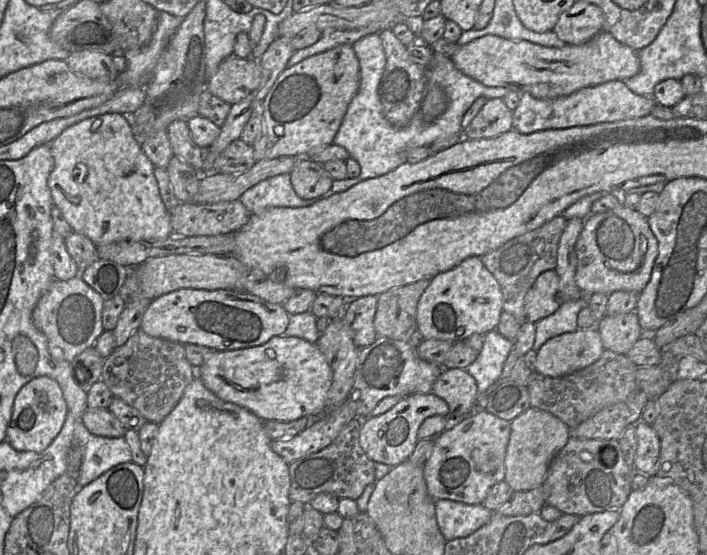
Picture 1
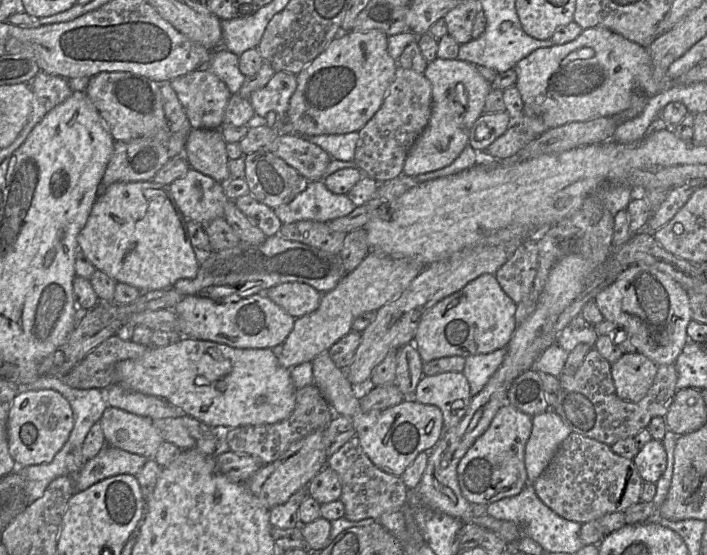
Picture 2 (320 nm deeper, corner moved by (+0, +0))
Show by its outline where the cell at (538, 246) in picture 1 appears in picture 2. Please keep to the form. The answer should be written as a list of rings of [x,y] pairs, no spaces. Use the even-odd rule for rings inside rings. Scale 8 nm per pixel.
[[[537,237],[527,238],[495,273],[504,292],[516,303],[532,291],[539,266]]]

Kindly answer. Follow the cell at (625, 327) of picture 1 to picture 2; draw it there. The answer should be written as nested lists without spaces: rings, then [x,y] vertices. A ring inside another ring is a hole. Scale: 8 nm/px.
[[[624,353],[611,366],[617,395],[630,402],[640,401],[653,384],[657,365],[638,353]]]

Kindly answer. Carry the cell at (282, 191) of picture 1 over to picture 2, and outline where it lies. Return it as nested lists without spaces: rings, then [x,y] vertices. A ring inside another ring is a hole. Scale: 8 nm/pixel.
[[[317,180],[310,181],[303,192],[299,193],[290,203],[274,208],[274,212],[283,224],[304,220],[329,222],[350,214],[356,207],[346,194],[335,194],[326,187],[323,180]]]

